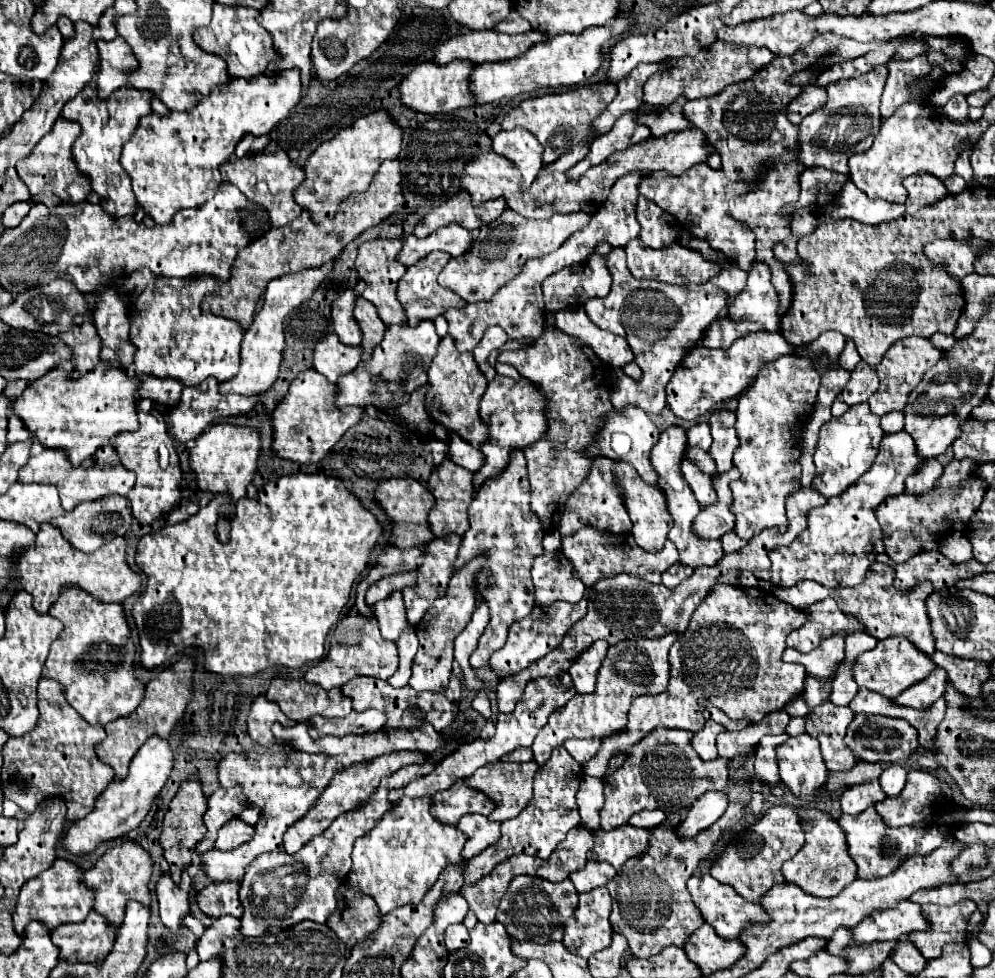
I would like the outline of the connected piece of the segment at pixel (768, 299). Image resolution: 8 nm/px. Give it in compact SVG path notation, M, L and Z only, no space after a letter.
M754 264L746 288L730 304L728 314L734 320L760 322L768 332L778 332L778 294L770 282L770 270L764 264Z

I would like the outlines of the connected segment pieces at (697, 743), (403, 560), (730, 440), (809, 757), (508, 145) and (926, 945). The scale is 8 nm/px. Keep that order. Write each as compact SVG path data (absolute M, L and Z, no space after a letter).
M706 720L706 726L694 734L694 750L702 760L714 760L718 756L716 752L716 736L724 732L726 728L722 724L716 724L714 720Z
M386 546L382 556L376 558L374 566L370 568L368 576L364 580L360 580L360 584L356 586L356 608L360 614L366 614L366 618L372 618L372 610L366 606L364 602L364 594L368 590L370 584L374 584L376 580L380 580L382 576L394 574L394 572L408 572L408 570L416 570L420 566L420 558L422 558L422 550L420 548L408 548L408 550L400 550L396 546Z
M718 410L710 416L710 430L712 430L714 442L708 450L708 454L716 462L716 468L718 468L716 474L722 474L734 466L732 454L740 444L734 422L736 422L736 414L732 410Z
M800 734L780 744L776 752L782 784L794 796L814 800L828 778L818 742L808 734Z
M514 128L510 132L502 130L494 136L492 150L508 158L520 170L520 190L528 190L542 168L542 146L536 142L536 138L522 128Z
M962 900L954 906L936 906L936 904L922 904L922 914L926 916L928 928L928 942L916 942L914 946L926 956L936 958L940 948L948 942L966 942L966 924L972 912L978 908L976 902Z

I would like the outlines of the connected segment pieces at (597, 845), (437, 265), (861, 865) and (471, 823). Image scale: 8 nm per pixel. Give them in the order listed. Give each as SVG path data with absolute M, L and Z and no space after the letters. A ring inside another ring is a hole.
M618 826L618 830L598 830L594 834L594 848L590 850L588 858L598 860L598 858L614 858L614 860L604 860L610 862L616 870L622 868L622 864L632 858L642 854L648 846L648 832L644 828L636 826Z
M438 252L428 254L426 258L418 260L414 266L410 266L406 270L406 274L400 278L396 296L398 296L398 302L404 308L406 324L408 326L418 326L418 322L422 322L422 320L434 320L436 316L440 316L450 306L464 306L464 302L462 302L462 298L458 298L458 294L454 294L452 290L446 290L446 288L438 286L438 282L436 282L436 276L440 274L440 270L446 266L448 260L450 260L448 254L438 254ZM434 306L436 308L440 306L442 310L432 310Z
M874 808L864 810L862 814L850 818L842 814L838 818L838 824L842 826L846 834L846 844L848 844L848 854L858 866L858 878L882 878L896 870L906 856L912 854L928 854L934 848L938 848L946 834L944 828L938 824L918 824L918 826L902 826L902 828L888 828L882 818L878 818L878 812Z
M480 814L462 816L456 828L466 836L466 844L462 850L462 856L466 860L480 854L488 846L494 846L494 842L498 842L500 838L500 822L490 822L486 816Z

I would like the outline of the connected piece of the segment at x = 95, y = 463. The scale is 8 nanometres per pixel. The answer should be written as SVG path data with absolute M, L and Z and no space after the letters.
M112 444L100 446L98 452L94 456L90 456L86 462L82 462L82 466L78 466L78 468L70 466L70 462L66 462L66 454L62 456L60 450L44 450L42 454L28 460L28 464L20 470L18 482L56 486L60 492L64 510L74 510L74 506L78 506L80 502L92 502L92 500L100 500L100 498L106 498L112 494L126 496L128 490L134 486L134 474L122 466L118 454L112 448L114 448Z

